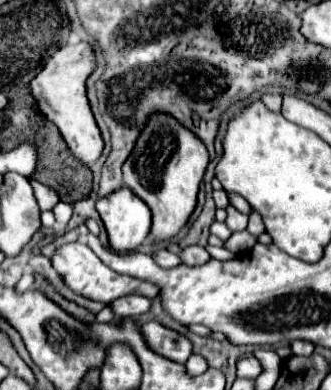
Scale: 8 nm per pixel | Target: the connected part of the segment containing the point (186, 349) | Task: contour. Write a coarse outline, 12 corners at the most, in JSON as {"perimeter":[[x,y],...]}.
{"perimeter":[[149,321],[141,335],[149,349],[185,363],[191,343],[163,325]]}

